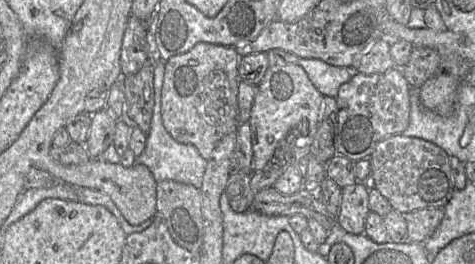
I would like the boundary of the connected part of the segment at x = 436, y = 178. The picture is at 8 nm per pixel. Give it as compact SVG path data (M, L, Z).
M403 134L388 137L376 146L369 158L370 185L376 188L401 214L445 207L457 190L450 166L450 156L436 144Z

